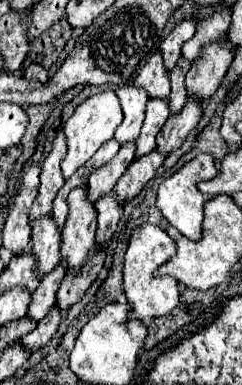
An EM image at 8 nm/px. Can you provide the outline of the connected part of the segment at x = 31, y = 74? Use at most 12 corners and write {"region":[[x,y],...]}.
{"region":[[30,64],[24,70],[28,80],[48,80],[48,72],[40,64]]}

